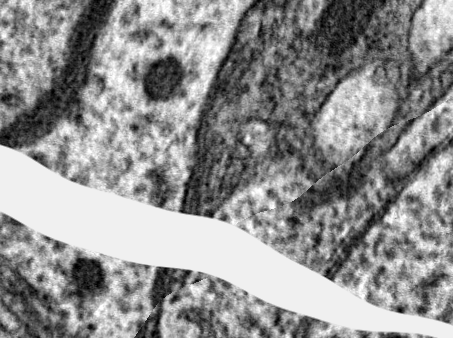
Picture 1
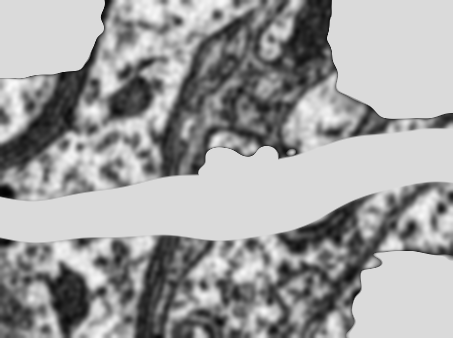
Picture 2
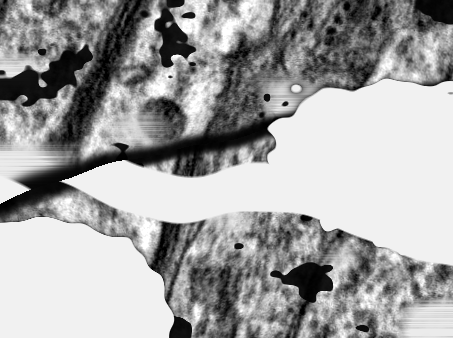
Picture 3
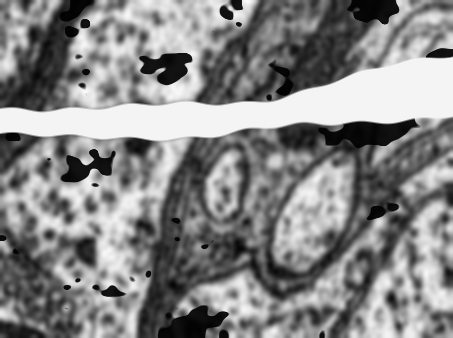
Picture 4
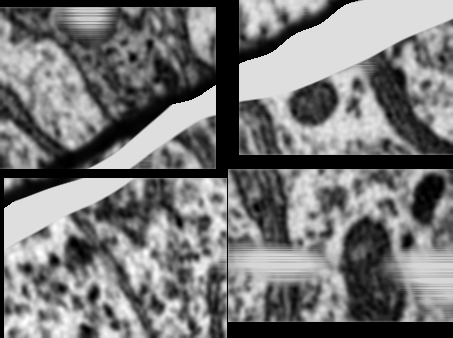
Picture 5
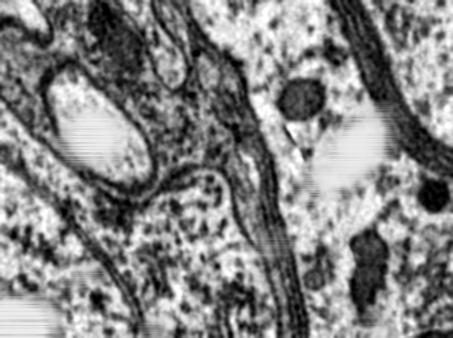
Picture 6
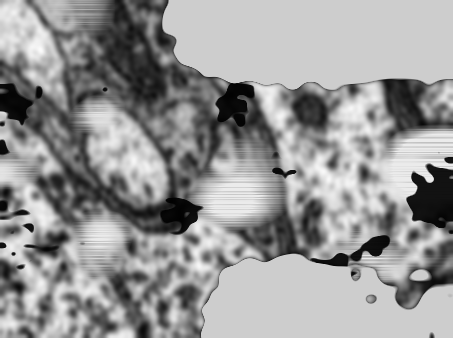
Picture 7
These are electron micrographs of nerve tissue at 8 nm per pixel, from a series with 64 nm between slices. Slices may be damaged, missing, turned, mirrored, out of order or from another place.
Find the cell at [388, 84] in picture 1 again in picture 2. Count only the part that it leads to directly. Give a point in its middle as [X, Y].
[328, 113]

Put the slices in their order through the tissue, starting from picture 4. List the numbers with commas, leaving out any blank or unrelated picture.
4, 7, 1, 2, 6, 3, 5

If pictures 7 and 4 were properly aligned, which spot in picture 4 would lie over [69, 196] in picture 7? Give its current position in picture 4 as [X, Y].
[380, 231]

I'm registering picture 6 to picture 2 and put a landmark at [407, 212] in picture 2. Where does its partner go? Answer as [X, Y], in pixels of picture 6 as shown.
[35, 195]

